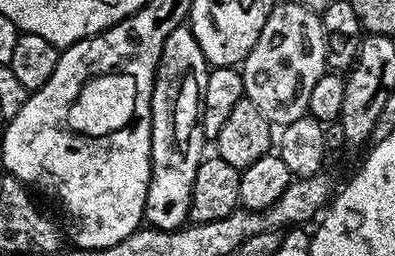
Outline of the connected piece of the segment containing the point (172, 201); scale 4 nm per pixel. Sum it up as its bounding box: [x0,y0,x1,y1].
[145,26,211,230]

